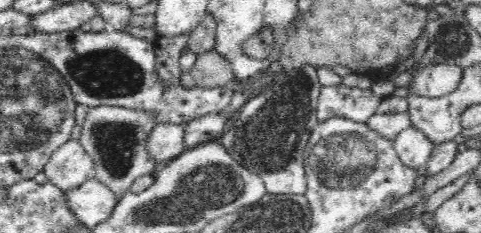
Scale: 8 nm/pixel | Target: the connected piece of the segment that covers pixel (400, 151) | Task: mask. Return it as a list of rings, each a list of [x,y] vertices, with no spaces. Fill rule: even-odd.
[[[413,126],[404,129],[398,136],[395,136],[393,145],[400,160],[415,169],[421,166],[427,167],[428,159],[434,148],[433,142]]]

